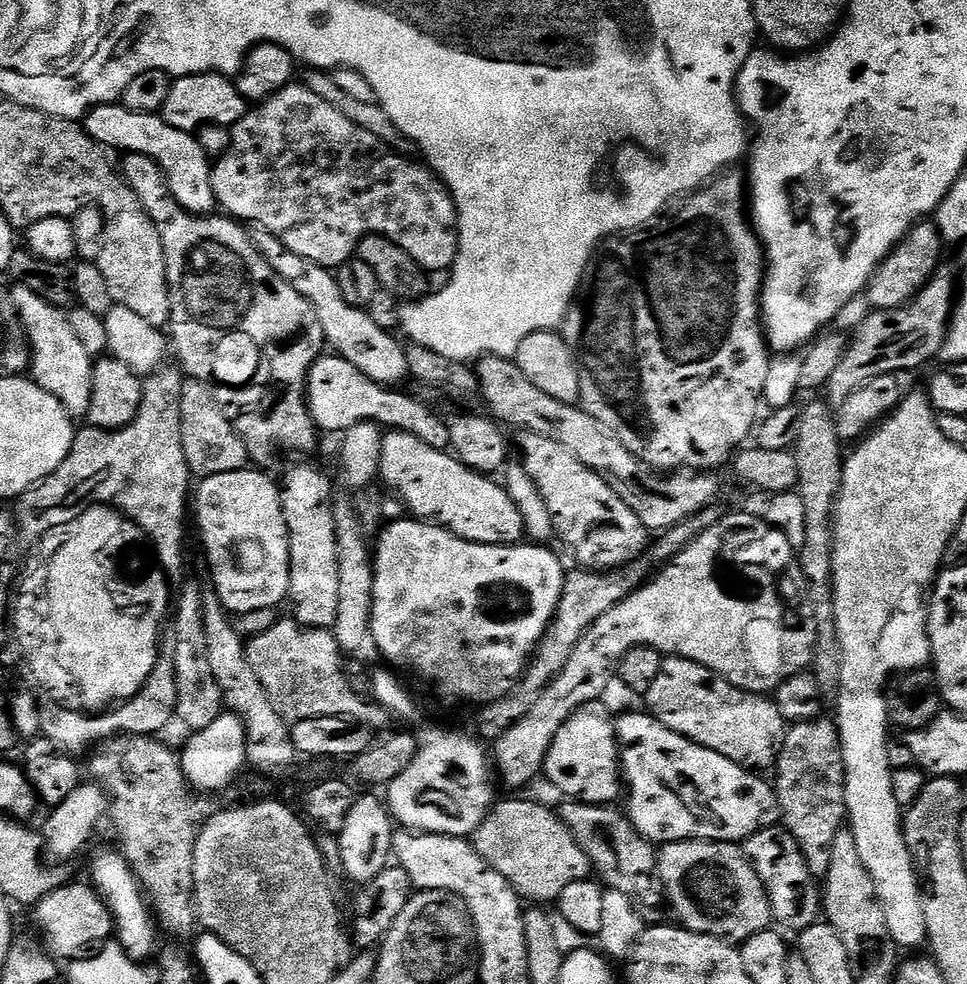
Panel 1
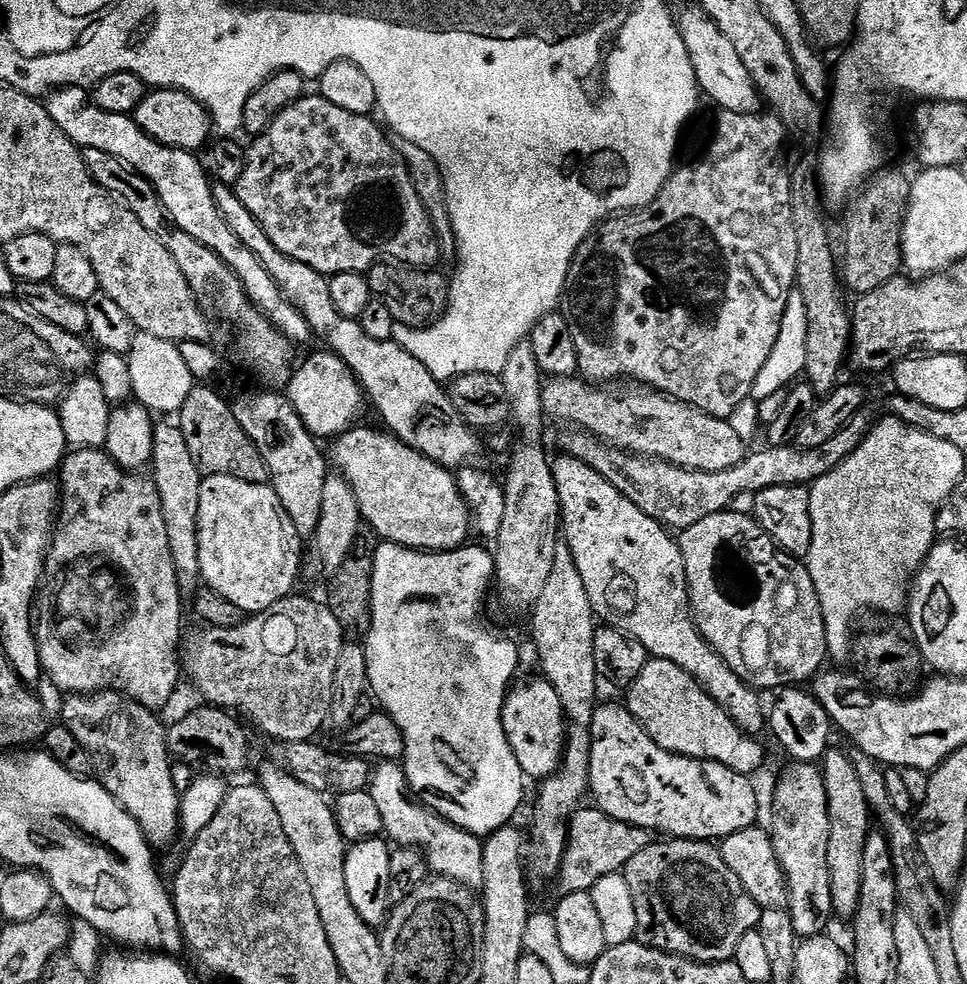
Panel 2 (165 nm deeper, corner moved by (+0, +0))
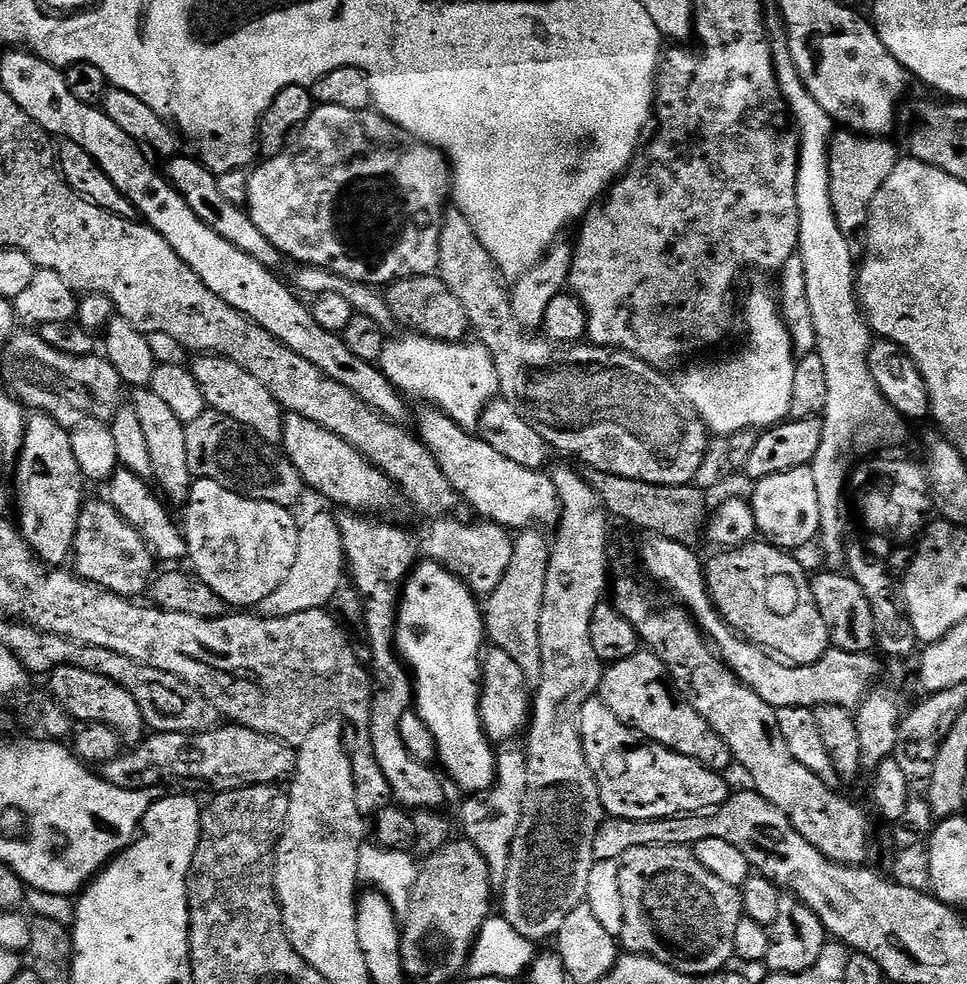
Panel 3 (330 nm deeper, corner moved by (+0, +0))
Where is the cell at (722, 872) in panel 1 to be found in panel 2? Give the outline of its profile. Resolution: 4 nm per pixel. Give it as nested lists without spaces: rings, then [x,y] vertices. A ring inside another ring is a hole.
[[[664,838],[646,846],[646,850],[634,854],[624,867],[622,875],[630,886],[630,898],[634,902],[634,914],[638,914],[636,940],[647,948],[657,948],[675,956],[685,956],[703,964],[716,964],[719,960],[732,960],[738,950],[738,942],[748,932],[755,932],[760,921],[761,907],[746,894],[746,886],[738,882],[738,874],[726,866],[719,847],[707,840],[677,840]]]

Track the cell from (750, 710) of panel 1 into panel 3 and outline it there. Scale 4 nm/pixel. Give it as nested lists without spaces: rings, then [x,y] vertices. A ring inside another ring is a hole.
[[[641,650],[630,658],[622,658],[622,662],[607,665],[600,679],[598,699],[623,724],[653,744],[660,744],[713,770],[724,770],[727,764],[733,763],[726,742],[685,700],[680,699],[669,681],[668,671],[660,665],[660,659],[653,652]]]

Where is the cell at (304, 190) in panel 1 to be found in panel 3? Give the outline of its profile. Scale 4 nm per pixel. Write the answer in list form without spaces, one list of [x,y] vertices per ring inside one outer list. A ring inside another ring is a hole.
[[[316,104],[310,118],[306,118],[304,125],[292,133],[292,138],[285,144],[284,149],[277,156],[269,156],[263,162],[265,164],[261,168],[251,169],[246,211],[254,226],[258,226],[262,234],[266,234],[266,238],[279,250],[281,257],[288,259],[289,256],[290,259],[297,260],[297,265],[325,268],[327,272],[333,272],[350,282],[373,286],[387,286],[395,280],[405,280],[411,276],[431,276],[437,271],[440,227],[444,225],[444,213],[450,200],[450,189],[454,184],[448,157],[440,149],[424,144],[375,110],[346,110],[342,106]]]

